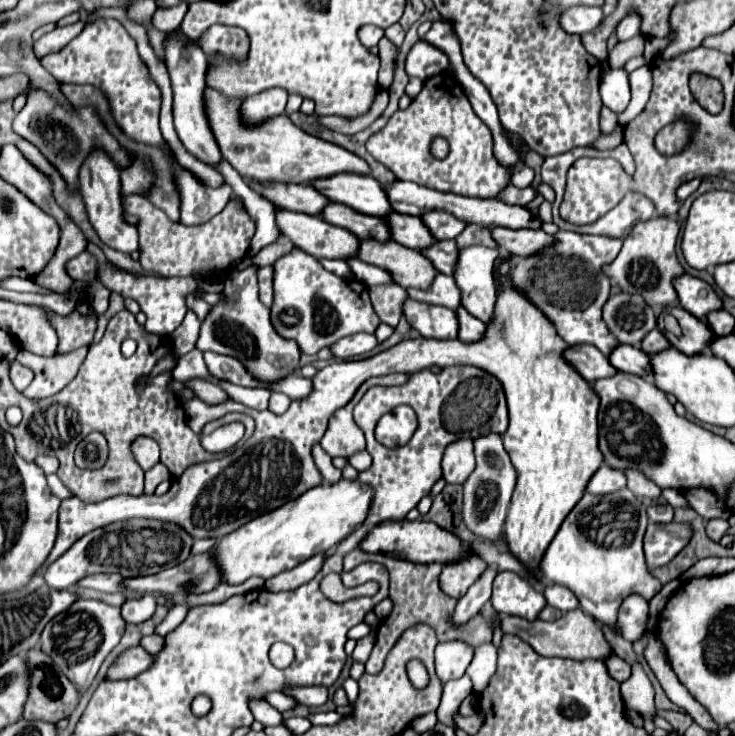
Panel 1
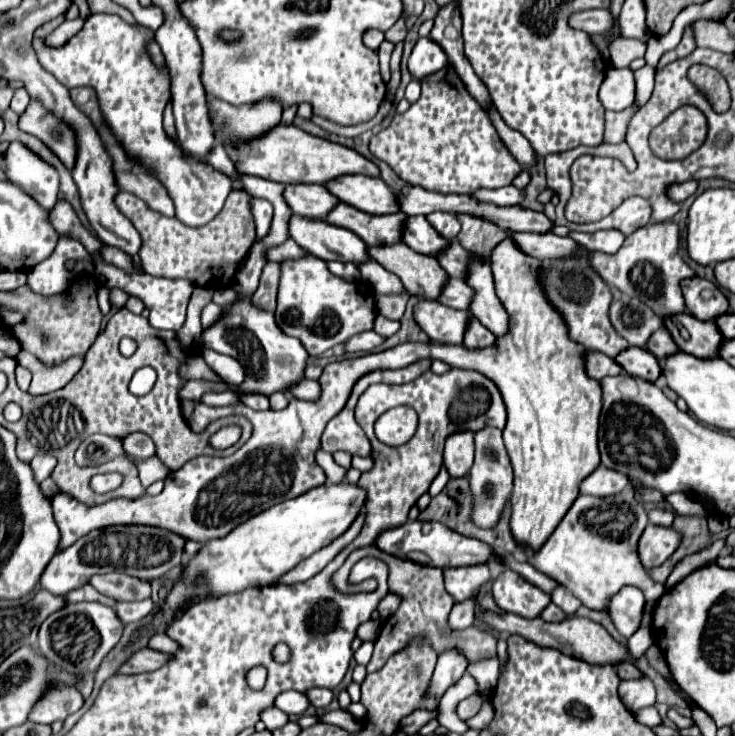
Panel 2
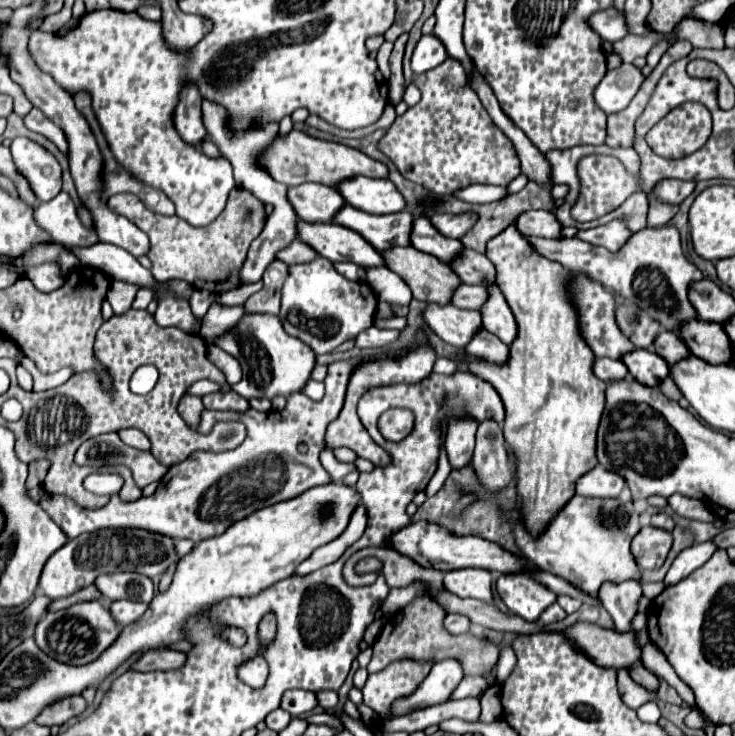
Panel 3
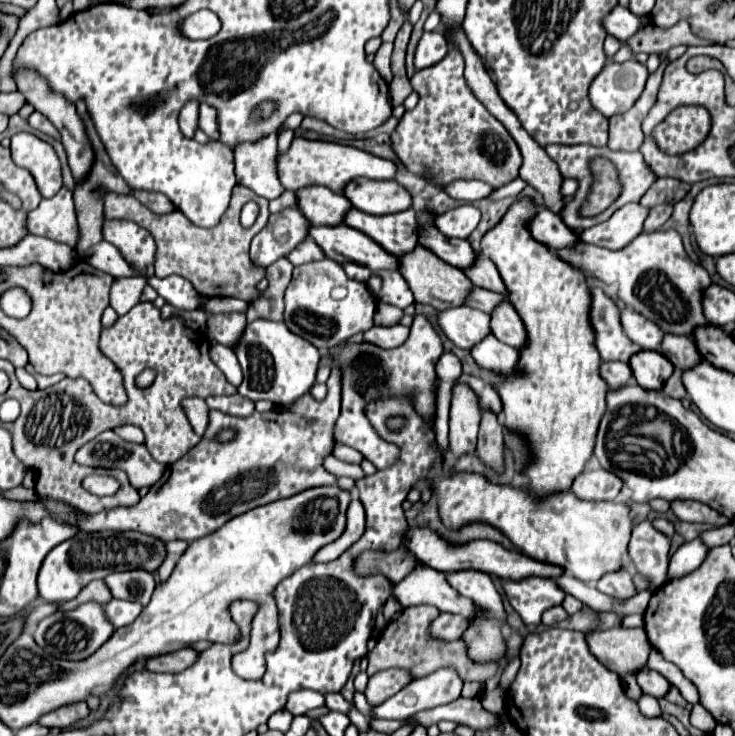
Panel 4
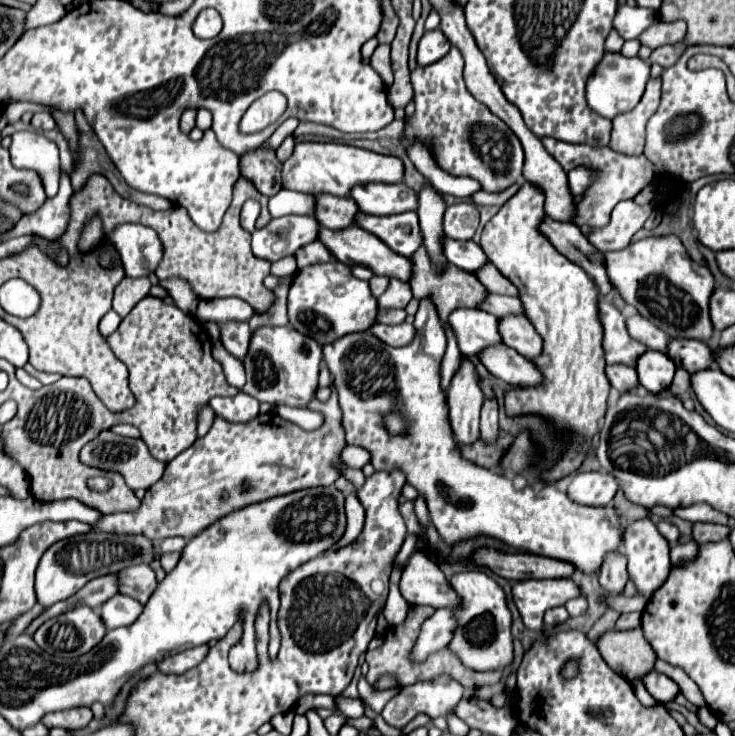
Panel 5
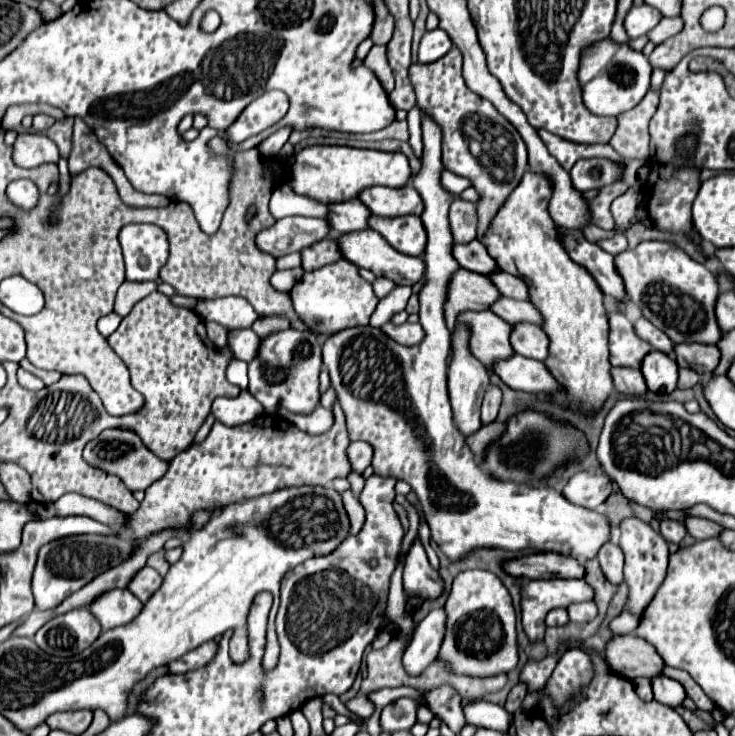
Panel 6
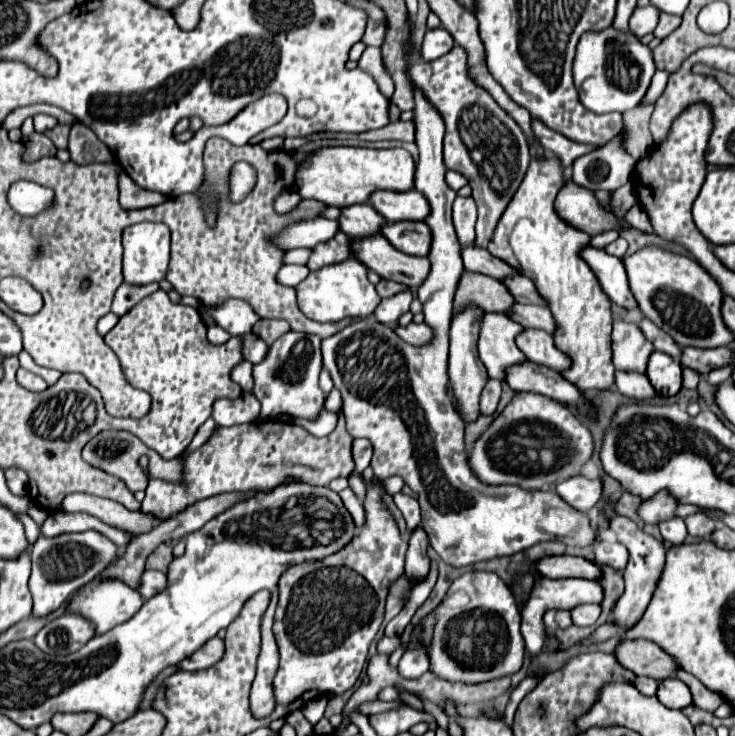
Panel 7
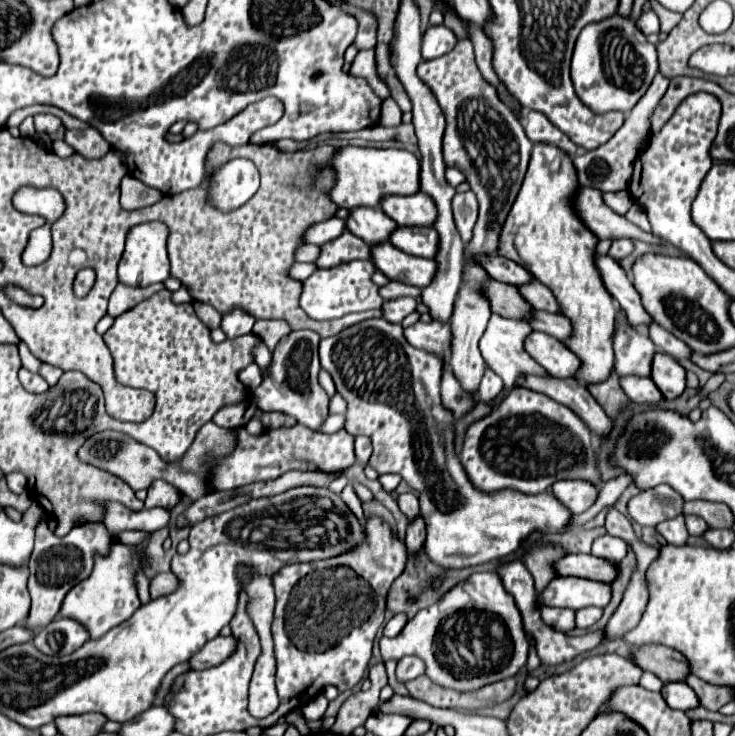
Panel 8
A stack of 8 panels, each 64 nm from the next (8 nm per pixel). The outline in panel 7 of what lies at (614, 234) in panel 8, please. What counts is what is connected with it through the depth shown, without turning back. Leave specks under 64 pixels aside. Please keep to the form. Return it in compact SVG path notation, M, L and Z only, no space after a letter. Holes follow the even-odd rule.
M568 180L566 186L560 190L556 198L556 212L568 224L576 226L582 232L588 232L590 236L598 236L608 230L620 232L628 228L624 218L618 218L606 208L600 208L594 192L576 186L572 180Z

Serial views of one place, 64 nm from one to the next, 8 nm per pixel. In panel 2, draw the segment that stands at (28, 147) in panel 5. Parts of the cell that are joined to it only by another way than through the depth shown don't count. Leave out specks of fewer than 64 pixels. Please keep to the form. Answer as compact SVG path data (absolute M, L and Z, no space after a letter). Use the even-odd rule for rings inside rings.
M12 142L8 146L4 172L14 184L20 184L22 190L28 192L42 208L48 210L56 204L60 186L56 168L26 148L22 142Z

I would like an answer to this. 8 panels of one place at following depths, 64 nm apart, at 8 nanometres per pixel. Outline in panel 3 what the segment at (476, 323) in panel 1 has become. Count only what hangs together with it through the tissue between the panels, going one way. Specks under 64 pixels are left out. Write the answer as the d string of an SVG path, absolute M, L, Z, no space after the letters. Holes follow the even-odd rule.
M480 330L466 346L466 352L476 356L476 360L492 360L492 364L504 364L504 360L508 360L508 346L496 340L488 330Z

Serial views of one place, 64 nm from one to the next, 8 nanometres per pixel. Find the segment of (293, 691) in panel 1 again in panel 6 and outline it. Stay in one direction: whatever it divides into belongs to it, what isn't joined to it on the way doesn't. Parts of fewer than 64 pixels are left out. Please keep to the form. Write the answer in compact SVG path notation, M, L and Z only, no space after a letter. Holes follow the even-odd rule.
M356 696L356 698L352 698L346 706L348 706L354 714L358 714L358 716L362 716L362 718L370 718L370 716L374 714L374 710L376 710L374 702L368 700L366 696Z

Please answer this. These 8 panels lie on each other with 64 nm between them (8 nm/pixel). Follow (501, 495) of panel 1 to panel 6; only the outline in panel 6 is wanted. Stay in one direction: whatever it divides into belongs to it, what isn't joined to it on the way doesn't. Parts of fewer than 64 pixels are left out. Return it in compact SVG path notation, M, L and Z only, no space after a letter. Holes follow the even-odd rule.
M490 386L484 394L484 402L482 402L482 424L490 424L500 408L500 400L502 400L502 392L498 386Z

